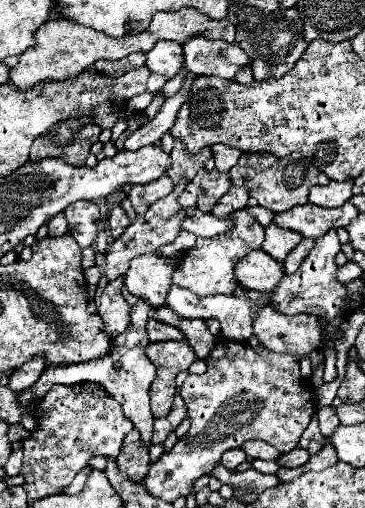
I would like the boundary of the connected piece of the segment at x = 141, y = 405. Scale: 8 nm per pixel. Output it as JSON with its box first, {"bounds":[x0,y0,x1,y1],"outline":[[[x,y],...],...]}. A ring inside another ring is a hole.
{"bounds":[20,301,156,445],"outline":[[[138,301],[132,309],[130,309],[130,325],[124,333],[120,333],[112,345],[108,355],[100,357],[100,359],[92,359],[88,363],[60,363],[60,365],[50,365],[48,371],[44,371],[44,375],[24,391],[24,395],[20,395],[20,403],[28,403],[34,397],[44,397],[52,385],[76,385],[76,383],[100,383],[108,395],[112,395],[118,403],[122,403],[124,415],[134,423],[136,429],[140,429],[140,435],[144,439],[146,445],[150,445],[152,439],[152,425],[154,425],[154,417],[150,413],[150,399],[148,399],[148,391],[150,391],[150,383],[156,375],[156,367],[152,365],[152,361],[144,355],[146,345],[148,345],[148,333],[144,331],[146,321],[150,319],[152,309],[148,309],[148,305],[144,301]]]}

